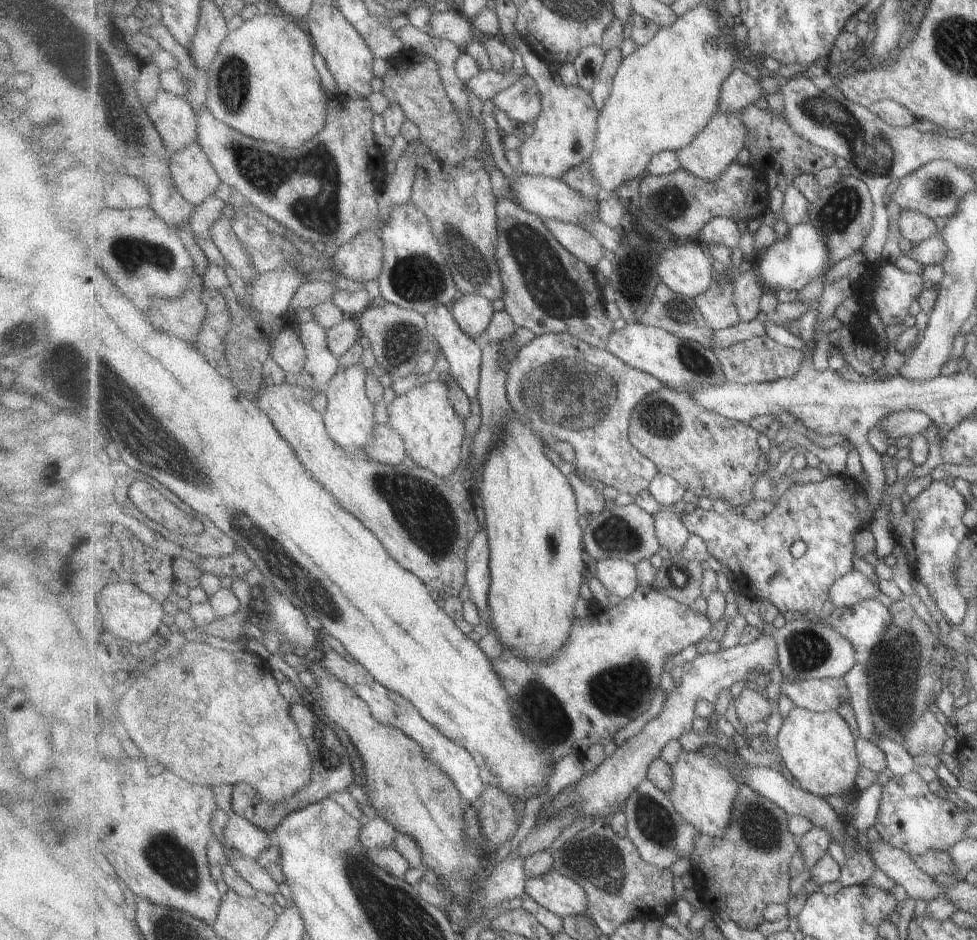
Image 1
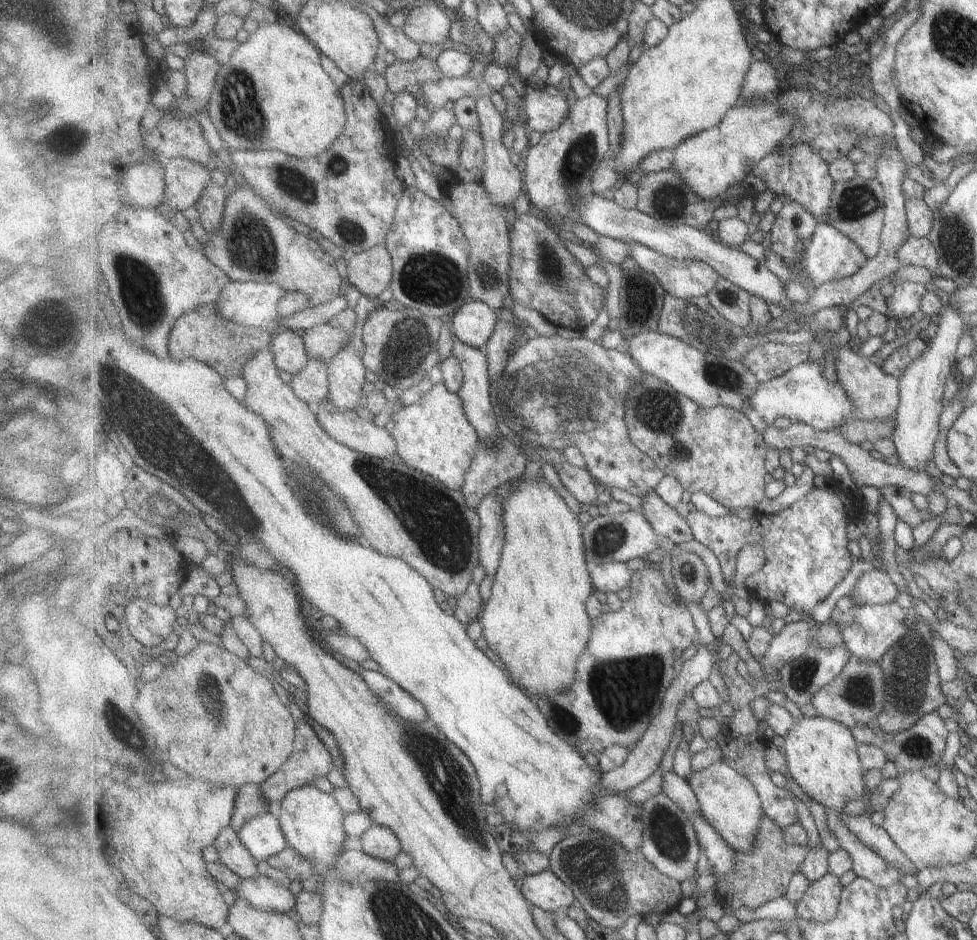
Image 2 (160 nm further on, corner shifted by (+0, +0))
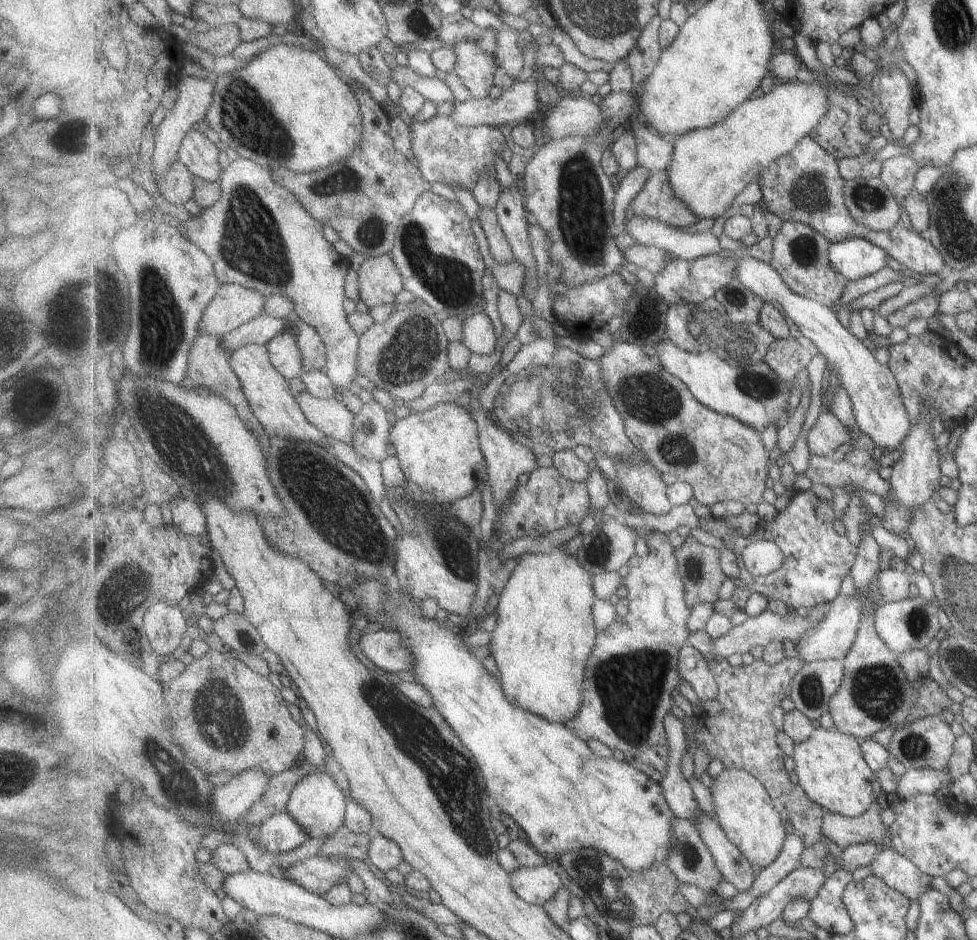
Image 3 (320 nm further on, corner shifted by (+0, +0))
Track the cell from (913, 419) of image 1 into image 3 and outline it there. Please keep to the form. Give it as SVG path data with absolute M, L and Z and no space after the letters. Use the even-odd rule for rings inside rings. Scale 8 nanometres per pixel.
M831 410L821 411L808 434L808 443L813 455L829 457L841 444L851 442L854 431Z

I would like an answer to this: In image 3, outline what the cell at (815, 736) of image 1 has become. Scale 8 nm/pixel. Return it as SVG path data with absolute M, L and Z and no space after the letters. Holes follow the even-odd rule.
M818 727L808 741L795 744L793 750L794 773L804 791L831 813L846 817L860 817L872 808L877 799L873 792L874 770L864 759L863 739L843 734L839 729L826 730Z

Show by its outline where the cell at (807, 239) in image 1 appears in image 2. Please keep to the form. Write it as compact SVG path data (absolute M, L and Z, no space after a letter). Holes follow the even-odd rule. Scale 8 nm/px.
M821 223L817 225L816 233L811 238L810 245L802 253L800 262L798 263L798 269L801 269L801 274L805 276L811 276L815 284L822 285L827 281L841 280L848 276L853 276L856 272L859 272L865 263L870 259L861 247L853 242L848 236L845 236L841 231L838 231L833 225L827 223Z

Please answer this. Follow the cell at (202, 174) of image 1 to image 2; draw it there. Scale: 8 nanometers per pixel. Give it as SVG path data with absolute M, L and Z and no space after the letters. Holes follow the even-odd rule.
M177 157L166 160L166 200L167 204L175 211L184 211L189 206L195 206L200 200L201 193L207 188L211 182L211 166L193 162L185 157Z

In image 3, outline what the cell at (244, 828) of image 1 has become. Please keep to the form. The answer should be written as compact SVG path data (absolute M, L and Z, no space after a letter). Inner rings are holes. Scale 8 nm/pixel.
M287 811L264 820L256 830L260 832L257 845L264 852L270 852L273 855L299 848L310 837L303 826Z

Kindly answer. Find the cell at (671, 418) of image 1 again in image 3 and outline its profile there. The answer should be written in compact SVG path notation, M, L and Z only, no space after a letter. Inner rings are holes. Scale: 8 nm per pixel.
M620 340L612 347L604 349L599 360L605 386L620 411L625 432L633 444L642 450L647 460L661 473L676 474L679 480L689 483L695 492L694 502L713 506L721 500L735 500L745 505L758 505L763 501L765 484L770 473L767 468L770 452L764 445L761 431L699 402L692 390L677 375L669 374L665 370L660 358L645 354L638 345Z

